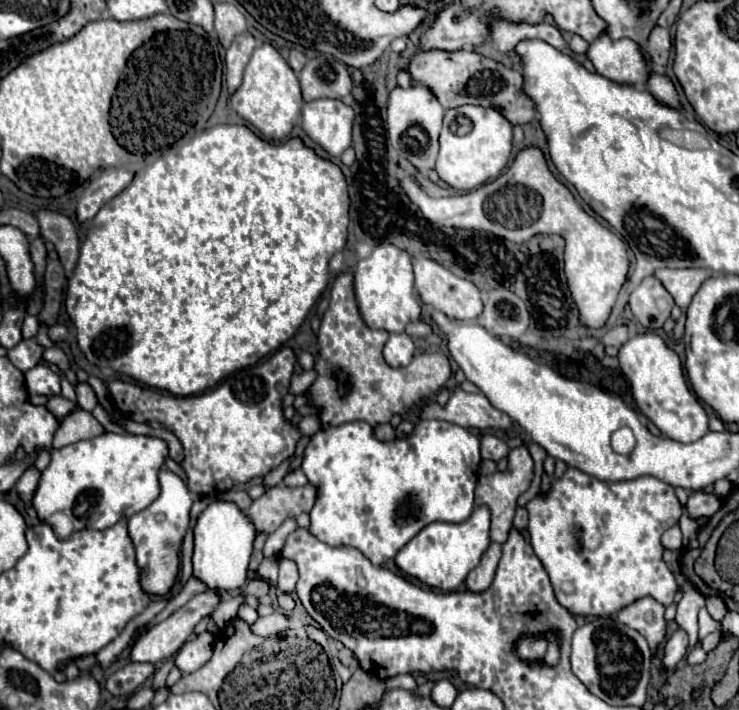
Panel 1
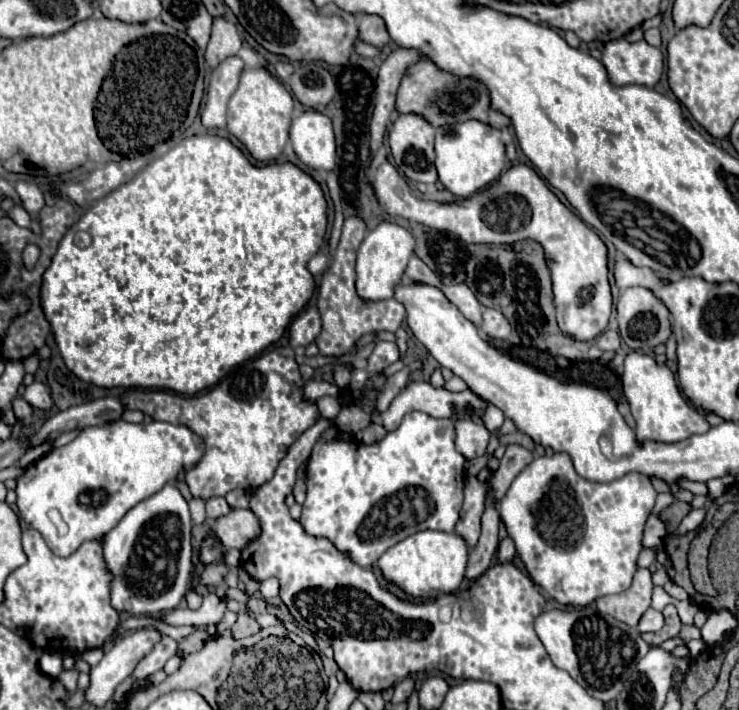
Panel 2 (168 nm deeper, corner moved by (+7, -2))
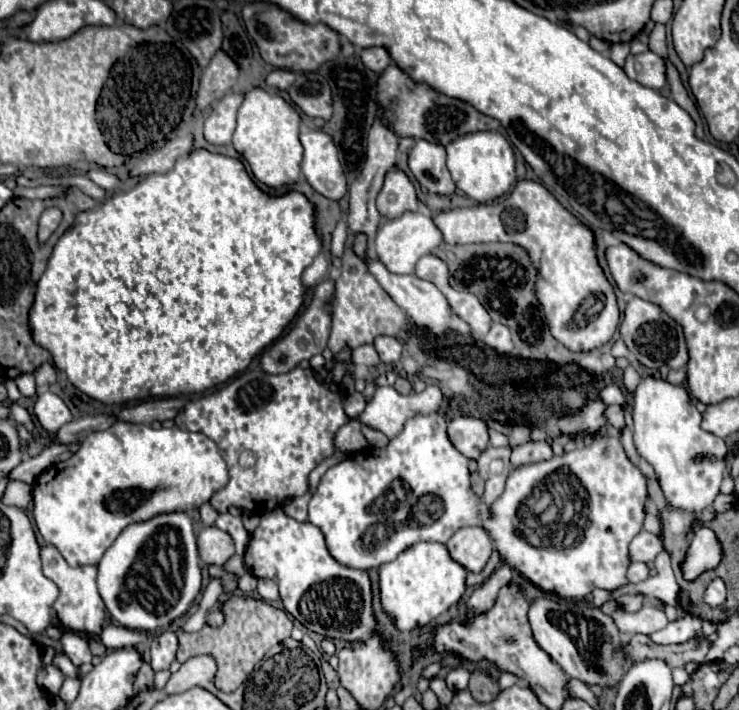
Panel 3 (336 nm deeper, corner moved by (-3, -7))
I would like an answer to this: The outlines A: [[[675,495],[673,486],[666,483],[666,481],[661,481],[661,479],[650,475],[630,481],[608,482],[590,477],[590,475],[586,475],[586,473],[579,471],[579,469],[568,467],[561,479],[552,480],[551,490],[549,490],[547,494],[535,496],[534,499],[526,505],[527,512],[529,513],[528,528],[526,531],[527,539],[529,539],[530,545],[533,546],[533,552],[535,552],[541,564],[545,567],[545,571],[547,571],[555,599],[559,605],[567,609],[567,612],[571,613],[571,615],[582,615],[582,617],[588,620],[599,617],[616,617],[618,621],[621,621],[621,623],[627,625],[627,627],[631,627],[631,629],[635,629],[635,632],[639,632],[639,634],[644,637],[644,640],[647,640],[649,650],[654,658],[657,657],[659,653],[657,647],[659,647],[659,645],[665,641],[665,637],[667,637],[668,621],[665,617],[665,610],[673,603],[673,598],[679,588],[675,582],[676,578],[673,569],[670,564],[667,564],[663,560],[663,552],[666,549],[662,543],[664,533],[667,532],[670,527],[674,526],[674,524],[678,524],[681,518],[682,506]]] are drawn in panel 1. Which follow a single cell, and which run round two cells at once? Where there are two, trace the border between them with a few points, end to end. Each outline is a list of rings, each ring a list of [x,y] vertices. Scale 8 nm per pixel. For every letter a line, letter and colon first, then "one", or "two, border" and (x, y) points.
A: two, border (665, 608), (655, 598), (647, 595), (628, 604), (616, 616)

